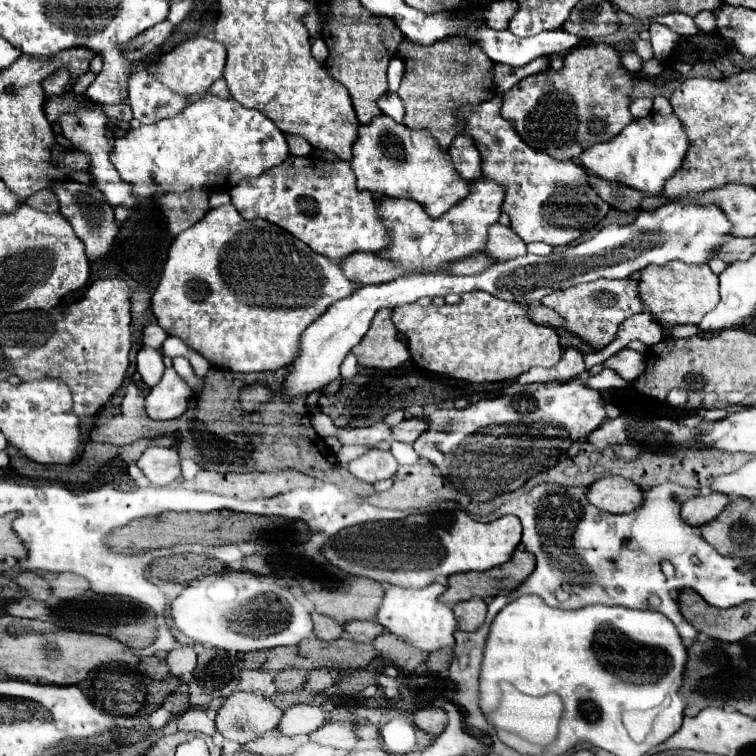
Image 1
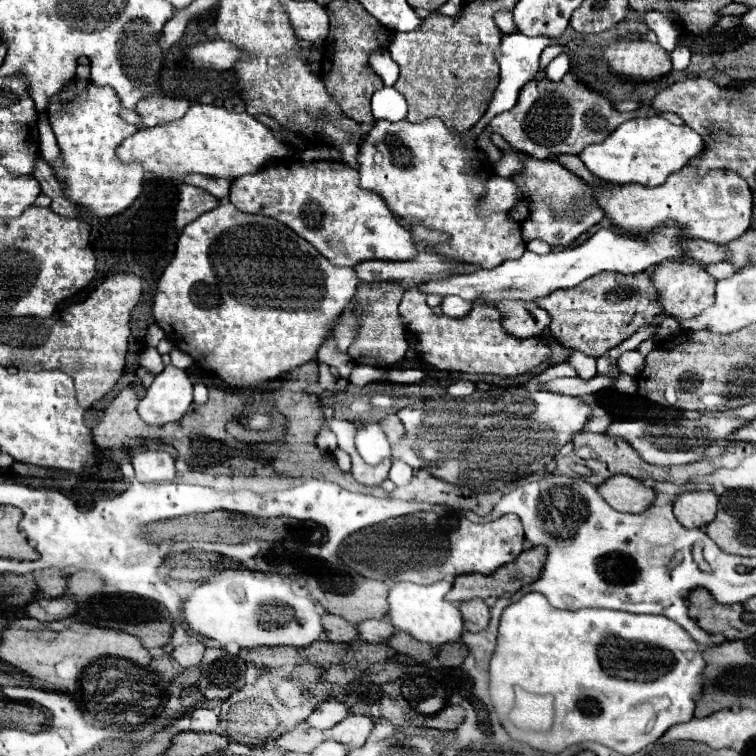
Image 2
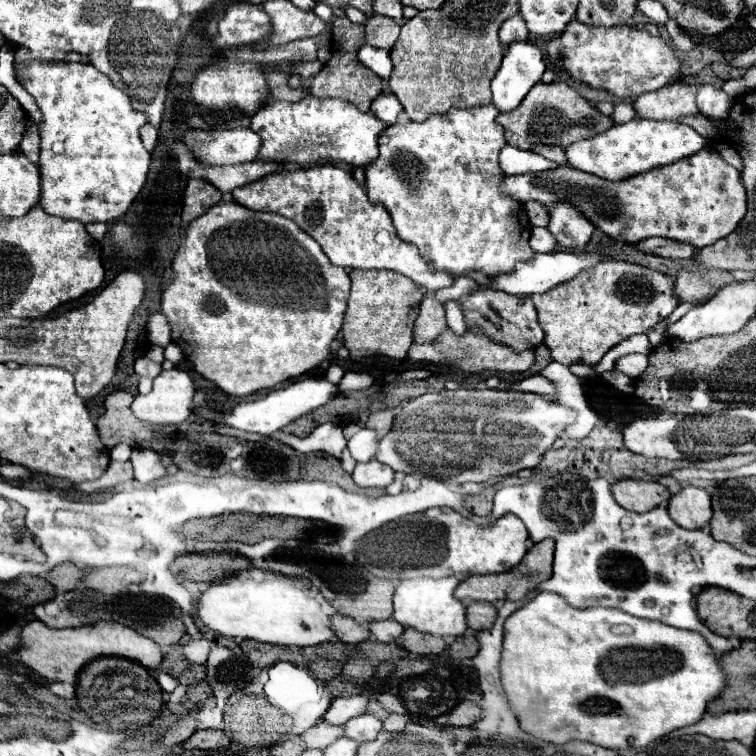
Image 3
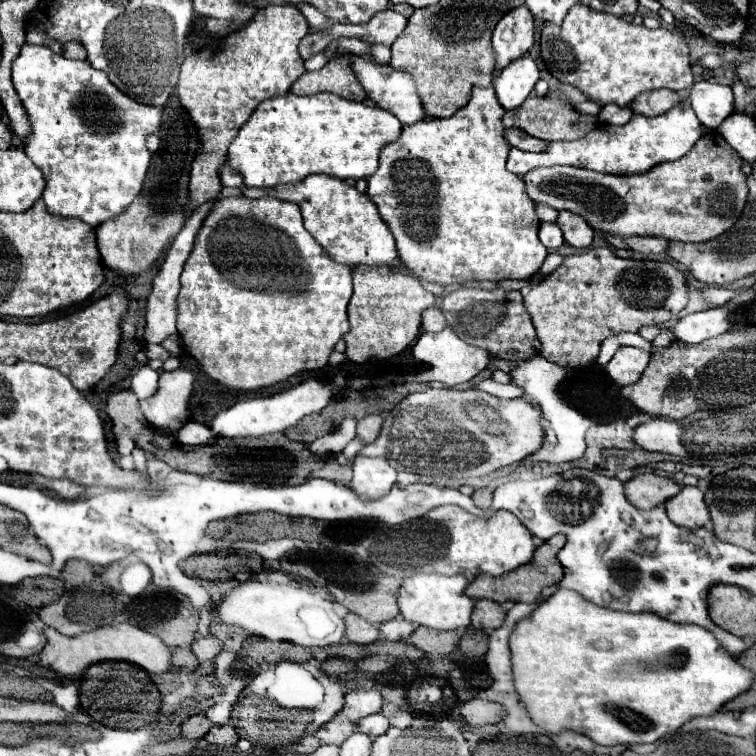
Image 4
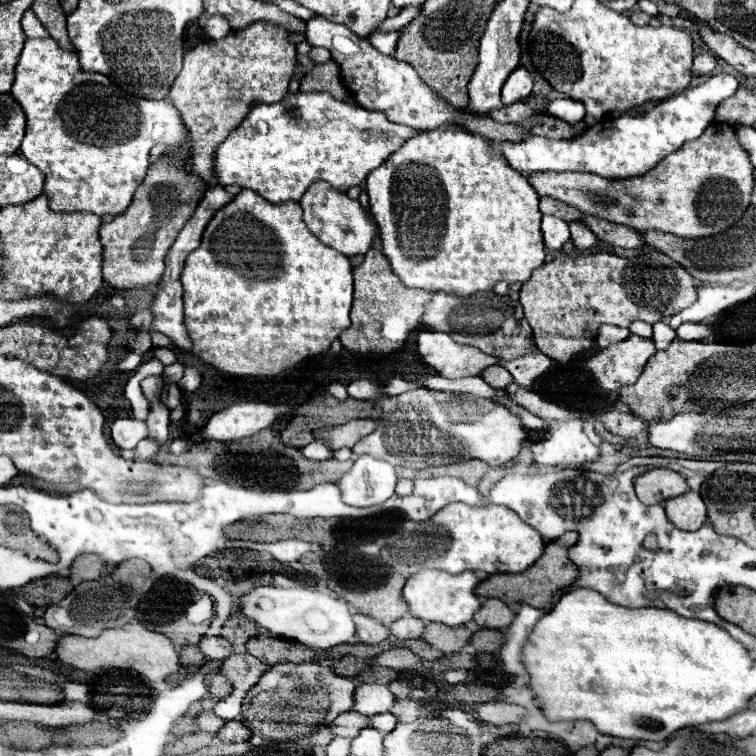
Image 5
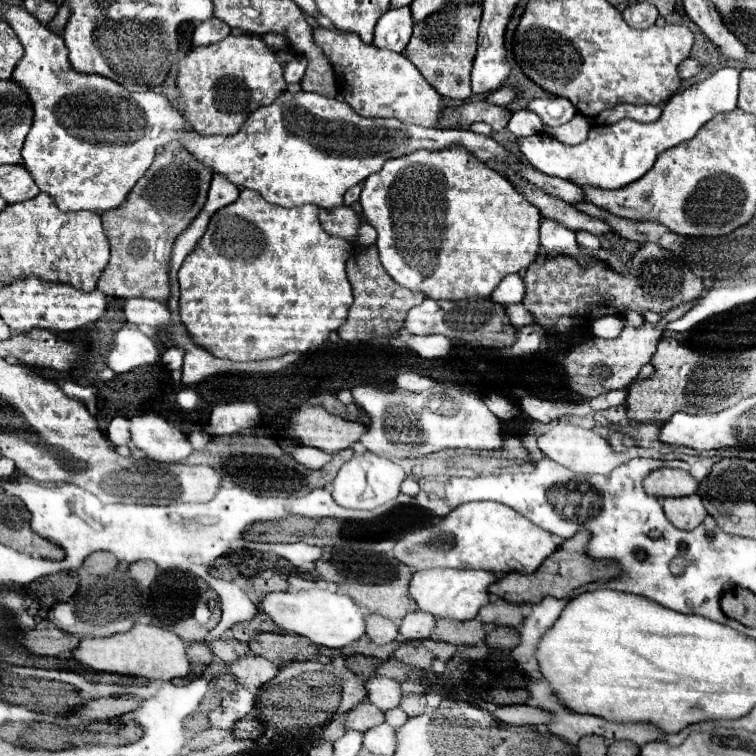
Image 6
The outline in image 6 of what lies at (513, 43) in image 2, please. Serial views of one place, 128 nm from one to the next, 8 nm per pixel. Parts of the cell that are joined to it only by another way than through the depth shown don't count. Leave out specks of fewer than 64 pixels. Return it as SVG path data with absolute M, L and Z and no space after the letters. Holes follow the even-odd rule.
M502 86L502 88L494 90L494 92L490 92L486 96L486 102L496 104L496 106L506 106L514 96L516 96L516 90L512 86Z

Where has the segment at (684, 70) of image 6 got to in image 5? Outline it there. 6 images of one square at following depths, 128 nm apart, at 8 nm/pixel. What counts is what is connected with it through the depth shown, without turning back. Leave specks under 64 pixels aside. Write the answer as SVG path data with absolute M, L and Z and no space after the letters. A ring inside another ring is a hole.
M699 54L694 56L692 64L692 76L702 76L702 74L712 74L716 67L717 59L712 54Z

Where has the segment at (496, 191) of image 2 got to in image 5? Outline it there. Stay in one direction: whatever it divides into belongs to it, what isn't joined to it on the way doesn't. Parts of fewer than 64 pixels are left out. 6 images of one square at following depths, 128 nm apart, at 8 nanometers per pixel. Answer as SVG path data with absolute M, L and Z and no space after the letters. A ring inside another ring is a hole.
M712 122L700 138L684 144L682 148L660 160L650 172L636 178L606 180L588 172L536 172L528 178L528 182L538 192L538 196L552 196L580 208L584 214L624 224L636 232L660 230L682 238L704 238L728 230L746 212L754 188L754 166L746 148L742 148L738 140L736 126Z

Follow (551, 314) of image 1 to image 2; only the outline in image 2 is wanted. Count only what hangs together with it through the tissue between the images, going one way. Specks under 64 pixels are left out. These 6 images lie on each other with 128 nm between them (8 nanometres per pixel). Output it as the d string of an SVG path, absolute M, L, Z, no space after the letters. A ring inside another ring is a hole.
M500 300L496 310L502 314L502 328L518 340L538 338L550 324L550 316L534 302Z

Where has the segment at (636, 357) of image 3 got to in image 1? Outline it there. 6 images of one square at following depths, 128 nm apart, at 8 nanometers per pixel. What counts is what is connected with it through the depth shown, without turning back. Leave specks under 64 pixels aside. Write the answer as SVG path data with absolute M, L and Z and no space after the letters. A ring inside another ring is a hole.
M624 348L618 354L614 354L612 358L608 358L604 366L616 370L626 382L634 382L646 368L646 356L630 350L630 348Z

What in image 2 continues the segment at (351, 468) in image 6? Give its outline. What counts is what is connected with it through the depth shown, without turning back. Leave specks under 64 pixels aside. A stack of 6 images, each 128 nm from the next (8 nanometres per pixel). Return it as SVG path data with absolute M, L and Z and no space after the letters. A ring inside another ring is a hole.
M354 450L352 452L352 476L360 482L360 484L364 484L364 486L380 486L386 478L388 478L388 472L390 472L390 460L382 460L380 464L376 464L376 466L370 466L370 464L366 464L360 456L358 456L358 452Z

